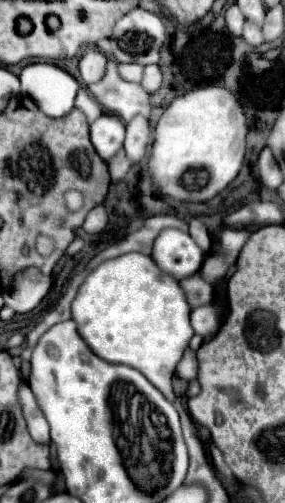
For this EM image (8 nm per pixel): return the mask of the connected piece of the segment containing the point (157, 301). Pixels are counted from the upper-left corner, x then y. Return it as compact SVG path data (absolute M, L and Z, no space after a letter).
M138 252L122 254L118 258L102 262L86 276L76 298L72 300L72 320L78 324L78 334L90 346L90 350L94 350L94 354L102 356L106 362L126 364L142 372L164 394L168 402L176 400L170 382L174 376L174 366L178 364L184 348L194 336L188 314L190 314L190 306L178 282L172 276L160 272L160 268L154 264L150 256Z

